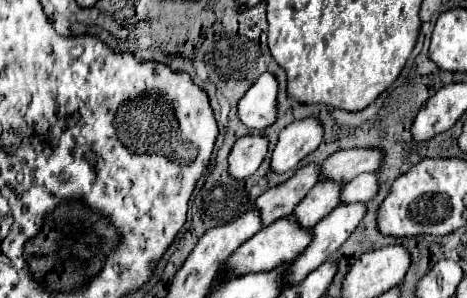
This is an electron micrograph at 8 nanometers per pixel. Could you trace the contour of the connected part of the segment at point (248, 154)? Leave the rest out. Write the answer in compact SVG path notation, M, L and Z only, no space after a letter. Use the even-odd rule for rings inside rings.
M249 134L249 136L239 138L233 144L229 158L227 158L229 176L247 178L249 174L253 174L259 168L265 154L267 154L267 138L265 136Z

